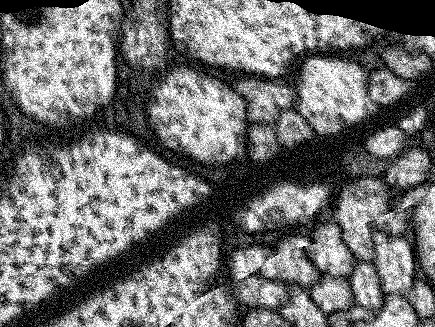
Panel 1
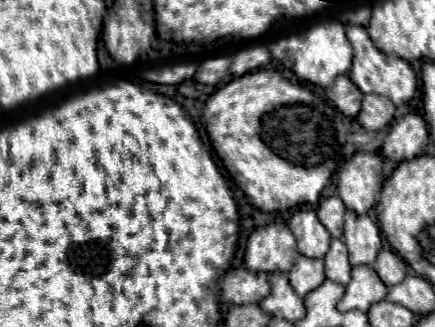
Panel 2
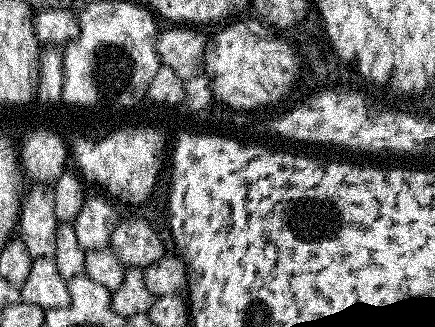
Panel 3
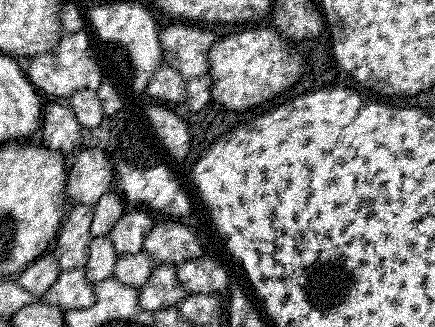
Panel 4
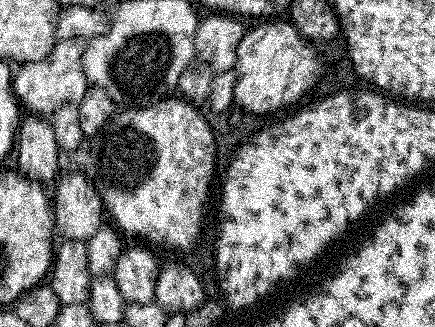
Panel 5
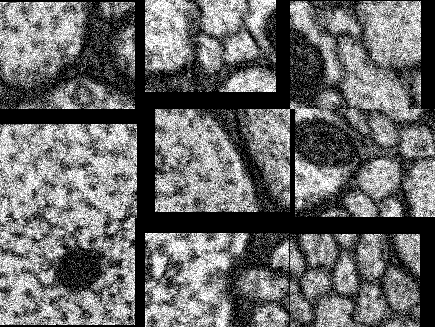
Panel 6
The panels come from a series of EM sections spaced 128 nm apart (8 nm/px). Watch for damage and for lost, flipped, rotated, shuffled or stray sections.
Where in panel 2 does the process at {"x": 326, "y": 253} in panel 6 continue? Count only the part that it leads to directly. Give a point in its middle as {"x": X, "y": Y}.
{"x": 312, "y": 239}

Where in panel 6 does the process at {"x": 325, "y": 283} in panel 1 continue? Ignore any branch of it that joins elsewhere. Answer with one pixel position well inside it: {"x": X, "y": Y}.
{"x": 315, "y": 284}

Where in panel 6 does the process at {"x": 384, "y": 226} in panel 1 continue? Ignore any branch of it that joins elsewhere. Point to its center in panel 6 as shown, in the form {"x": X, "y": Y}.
{"x": 380, "y": 179}

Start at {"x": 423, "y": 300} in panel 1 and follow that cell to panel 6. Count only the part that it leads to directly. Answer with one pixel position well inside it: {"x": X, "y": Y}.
{"x": 401, "y": 290}

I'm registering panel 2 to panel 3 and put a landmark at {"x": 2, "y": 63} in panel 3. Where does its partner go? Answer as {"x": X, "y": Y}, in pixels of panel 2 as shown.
{"x": 405, "y": 31}

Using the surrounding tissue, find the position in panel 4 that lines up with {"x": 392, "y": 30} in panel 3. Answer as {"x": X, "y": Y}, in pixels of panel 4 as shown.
{"x": 390, "y": 55}

